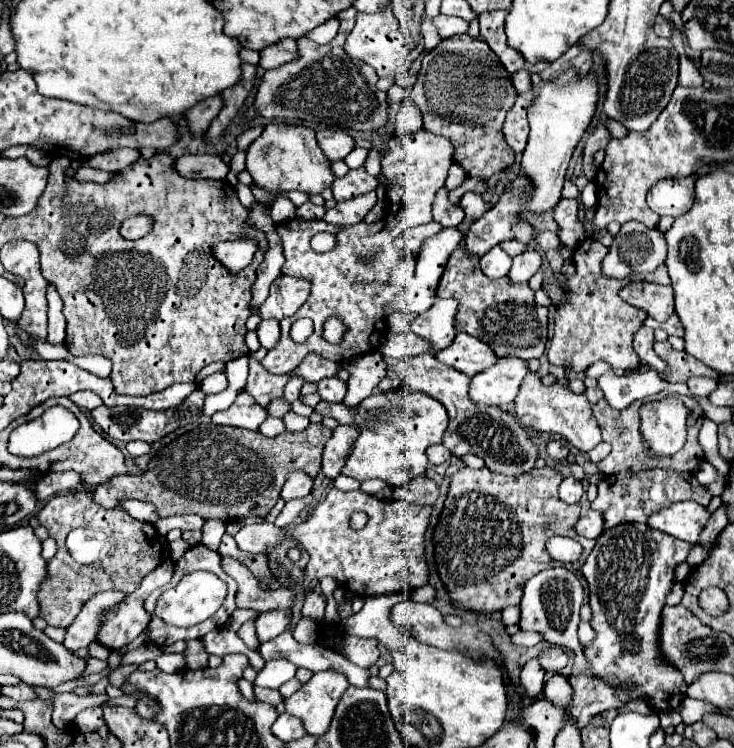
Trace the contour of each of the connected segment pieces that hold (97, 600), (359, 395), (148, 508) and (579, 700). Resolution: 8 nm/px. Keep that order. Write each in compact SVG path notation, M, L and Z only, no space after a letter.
M108 590L108 592L100 592L94 598L90 598L80 614L76 616L76 620L70 624L70 628L66 630L66 640L64 646L68 650L78 650L78 648L86 648L92 642L96 642L96 632L100 630L100 626L104 624L104 616L108 610L112 610L112 606L120 604L126 598L124 592L118 590Z
M378 350L372 354L362 354L360 358L350 358L342 366L350 372L348 394L344 398L344 406L348 408L356 408L364 398L368 398L386 376L386 362Z
M126 498L124 502L118 502L116 508L128 512L128 514L130 514L132 518L136 518L136 520L144 520L144 522L152 522L152 524L158 520L158 516L156 516L152 504L144 504L144 502L128 500L128 498Z
M572 674L572 676L568 676L568 680L574 688L570 718L580 728L584 728L592 716L596 716L608 708L626 706L626 702L620 702L620 698L616 698L616 686L612 686L612 682L604 682L600 678L590 678L586 674Z

